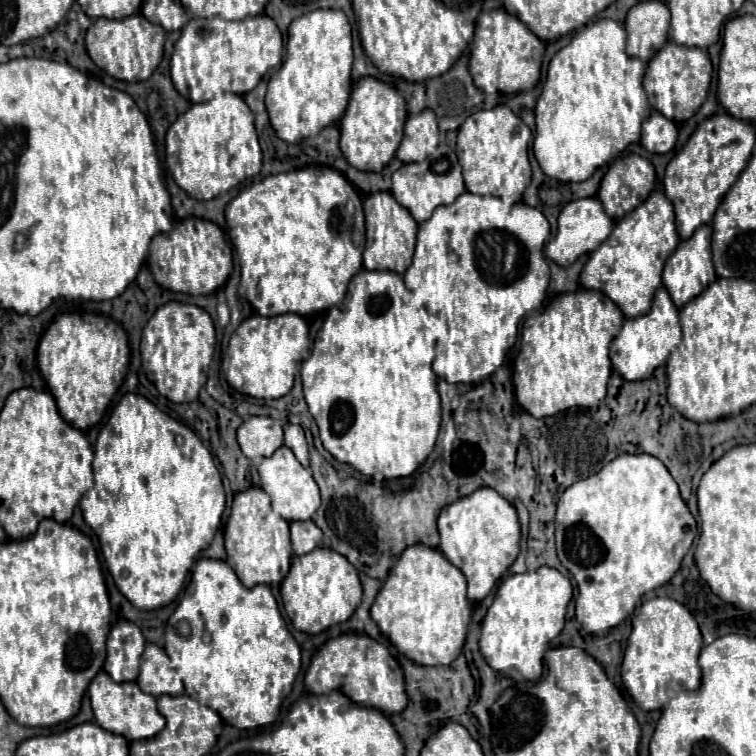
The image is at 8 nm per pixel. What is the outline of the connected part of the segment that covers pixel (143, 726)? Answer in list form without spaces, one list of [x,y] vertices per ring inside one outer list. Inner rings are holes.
[[[98,672],[88,686],[88,696],[94,710],[94,720],[98,726],[122,734],[126,740],[152,738],[164,728],[164,716],[158,712],[156,698],[144,694],[136,682],[114,682],[108,672]]]

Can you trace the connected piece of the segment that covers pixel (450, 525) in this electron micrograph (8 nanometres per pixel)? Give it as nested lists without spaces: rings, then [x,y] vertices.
[[[478,488],[472,494],[444,506],[438,516],[438,530],[438,548],[466,576],[470,602],[486,598],[520,552],[520,522],[516,508],[492,488]]]

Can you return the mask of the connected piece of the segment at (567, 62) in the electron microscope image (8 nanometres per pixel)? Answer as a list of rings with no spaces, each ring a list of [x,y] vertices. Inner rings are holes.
[[[602,18],[580,28],[568,46],[558,50],[548,64],[548,74],[535,106],[534,156],[542,172],[562,182],[584,182],[596,168],[610,164],[628,144],[640,140],[644,118],[650,114],[650,102],[642,90],[646,64],[624,52],[626,30],[620,22]]]

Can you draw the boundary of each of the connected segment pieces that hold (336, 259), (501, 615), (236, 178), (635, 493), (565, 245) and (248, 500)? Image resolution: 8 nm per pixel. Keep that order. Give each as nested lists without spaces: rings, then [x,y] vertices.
[[[306,166],[300,170],[290,170],[284,174],[272,174],[266,176],[262,180],[256,180],[249,186],[245,187],[228,206],[226,206],[226,224],[228,224],[228,236],[236,248],[238,260],[240,260],[240,286],[238,292],[244,296],[246,300],[256,308],[258,314],[262,316],[278,316],[278,314],[286,314],[286,312],[294,312],[300,316],[318,312],[318,310],[326,310],[330,306],[336,306],[338,302],[342,302],[344,294],[346,294],[346,286],[350,282],[350,278],[362,270],[362,250],[364,250],[364,212],[362,212],[362,198],[356,192],[354,196],[354,230],[352,230],[352,194],[356,188],[350,186],[350,182],[346,180],[346,176],[330,166]]]
[[[550,566],[534,572],[512,574],[500,584],[488,614],[482,620],[480,652],[486,662],[516,682],[538,680],[542,676],[542,656],[546,644],[564,628],[566,606],[572,600],[570,580]]]
[[[224,92],[208,102],[192,104],[166,132],[166,164],[174,182],[196,200],[212,200],[248,176],[258,176],[262,168],[262,148],[254,116],[244,98]]]
[[[620,454],[598,474],[566,488],[556,512],[556,550],[578,584],[576,618],[582,628],[590,634],[604,634],[628,618],[644,592],[666,584],[674,576],[694,538],[696,520],[688,512],[678,484],[666,466],[650,454]]]
[[[580,198],[580,200],[568,202],[558,216],[556,236],[550,238],[548,252],[544,248],[544,254],[550,260],[554,260],[558,266],[570,266],[580,254],[596,250],[610,236],[612,226],[614,226],[614,220],[602,210],[602,204],[598,202],[598,198]]]
[[[252,486],[250,490],[242,490],[234,496],[232,512],[224,530],[226,540],[226,562],[238,574],[240,582],[248,588],[256,584],[280,584],[290,568],[292,560],[292,542],[288,532],[288,522],[278,516],[270,506],[270,496]]]

